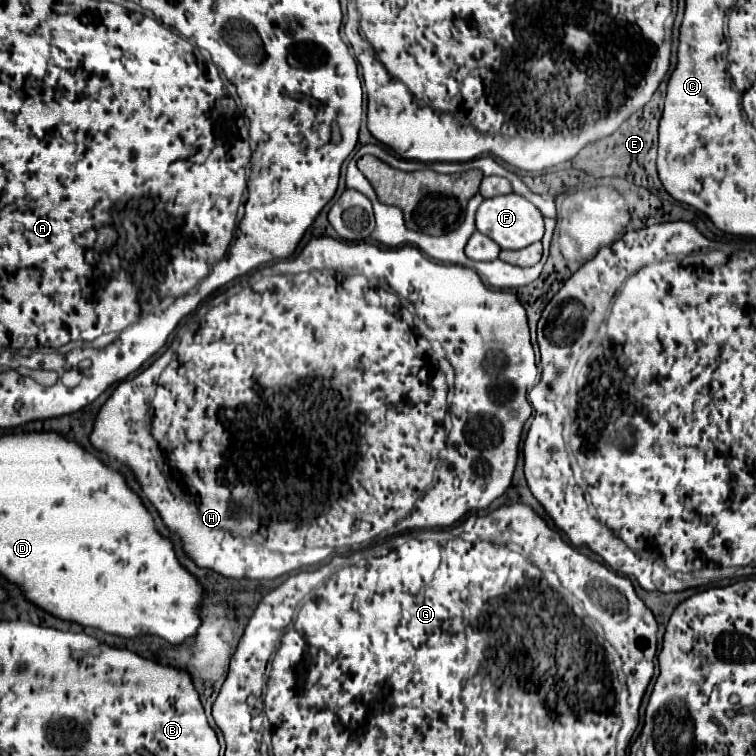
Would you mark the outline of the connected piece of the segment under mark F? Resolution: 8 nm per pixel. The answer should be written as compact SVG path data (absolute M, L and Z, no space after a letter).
M516 193L484 199L476 213L476 227L480 233L496 241L502 249L522 249L544 237L544 217L540 209L536 209L528 199Z

